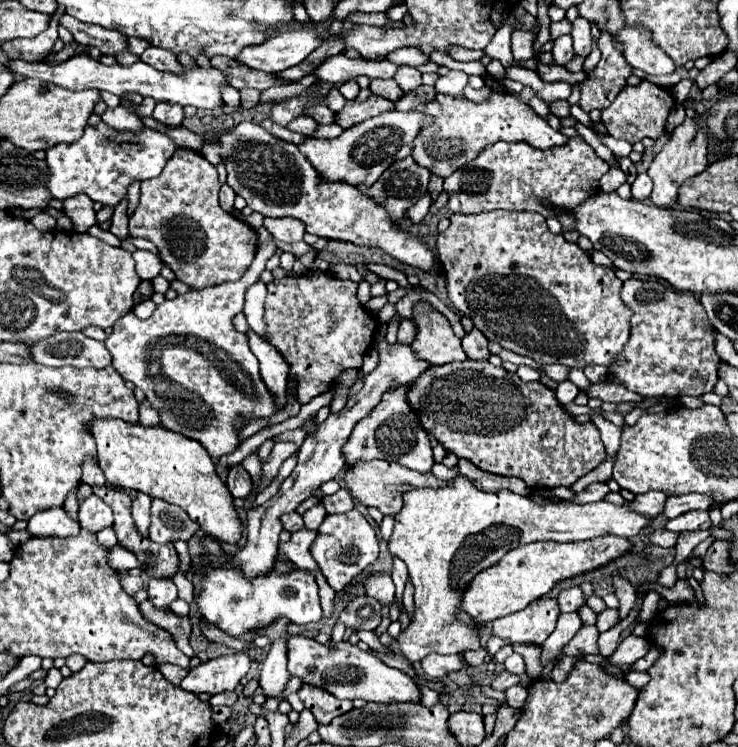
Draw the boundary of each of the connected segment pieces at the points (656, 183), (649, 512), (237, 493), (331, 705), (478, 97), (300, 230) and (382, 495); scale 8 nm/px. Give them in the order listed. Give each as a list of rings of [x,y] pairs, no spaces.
[[[687,118],[681,126],[677,126],[665,144],[665,148],[655,156],[651,162],[647,174],[653,180],[653,192],[649,196],[651,204],[655,206],[675,206],[677,196],[679,196],[679,186],[687,180],[693,178],[695,174],[701,174],[709,166],[707,162],[707,134],[703,126],[697,120]]]
[[[665,492],[639,494],[639,496],[635,496],[633,502],[627,502],[627,508],[631,508],[633,512],[639,512],[641,516],[653,518],[653,516],[657,516],[657,514],[663,512],[663,504],[665,504],[667,496],[669,494],[665,494]]]
[[[243,464],[231,466],[227,476],[227,486],[235,498],[247,498],[247,494],[253,490],[253,482],[249,472],[243,468]]]
[[[303,684],[297,690],[297,694],[305,702],[305,708],[313,712],[313,716],[317,718],[319,724],[329,724],[335,716],[341,716],[353,708],[353,704],[349,700],[339,700],[339,698],[331,696],[329,692],[311,688],[307,684]]]
[[[465,86],[465,90],[463,90],[463,94],[465,94],[465,98],[467,100],[473,100],[473,102],[485,102],[485,100],[489,100],[491,98],[491,88],[489,86],[483,86],[481,90],[473,90],[471,86]]]
[[[265,218],[265,228],[279,242],[299,242],[305,236],[303,222],[295,218]]]
[[[367,460],[367,462],[355,462],[351,466],[343,468],[343,482],[345,486],[351,490],[351,496],[357,498],[361,504],[365,506],[375,506],[379,508],[383,514],[397,514],[403,508],[403,498],[401,494],[411,490],[411,488],[423,488],[423,486],[445,486],[445,480],[435,478],[431,472],[421,474],[421,472],[413,472],[407,470],[395,462],[387,462],[387,460]]]

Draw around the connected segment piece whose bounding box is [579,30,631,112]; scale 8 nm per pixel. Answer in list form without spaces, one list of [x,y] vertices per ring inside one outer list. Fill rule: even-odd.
[[[607,30],[601,32],[599,50],[601,60],[597,68],[589,74],[585,82],[581,82],[579,106],[585,112],[593,108],[607,108],[615,100],[619,90],[625,86],[625,80],[631,76],[631,66],[625,62],[623,54],[613,48],[611,34]]]

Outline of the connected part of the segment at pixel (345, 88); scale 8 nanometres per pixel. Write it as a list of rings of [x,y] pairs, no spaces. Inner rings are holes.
[[[347,80],[347,82],[343,82],[343,84],[339,86],[339,90],[341,90],[341,94],[343,94],[345,98],[349,98],[349,100],[355,100],[355,98],[359,96],[359,92],[361,92],[357,80]]]

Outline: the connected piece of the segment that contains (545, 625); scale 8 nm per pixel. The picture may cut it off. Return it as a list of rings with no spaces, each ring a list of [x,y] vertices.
[[[539,598],[525,610],[515,612],[493,622],[493,636],[509,640],[511,644],[543,644],[553,632],[559,616],[559,602],[555,598]]]

